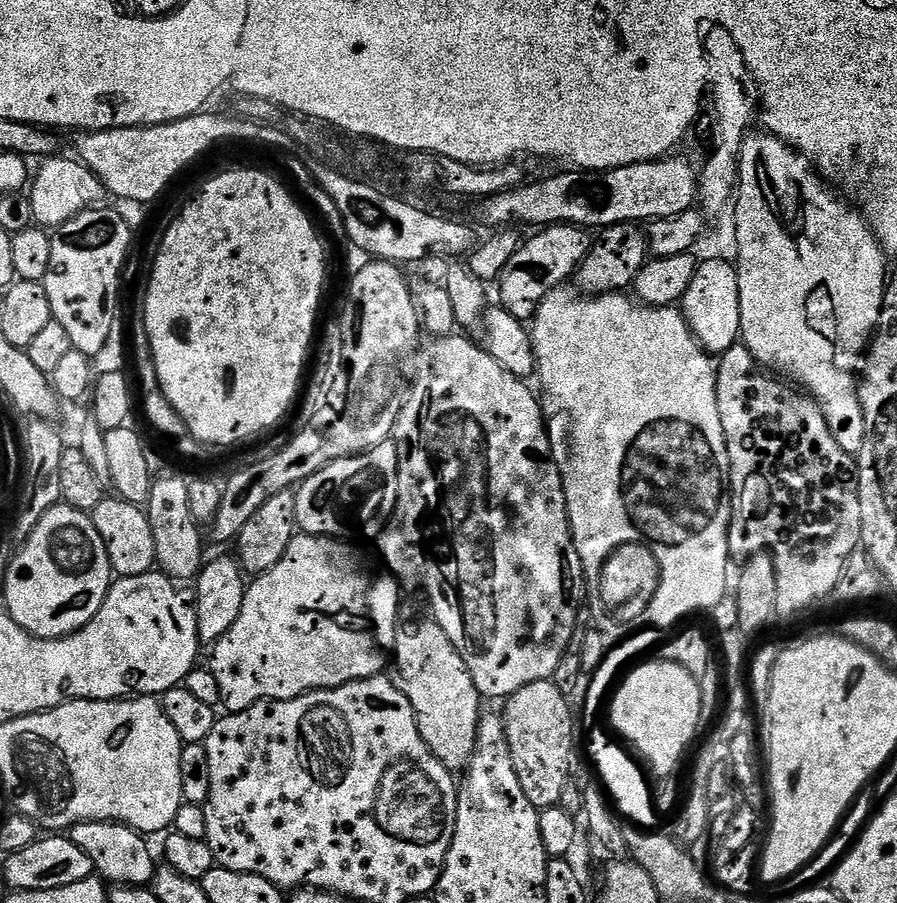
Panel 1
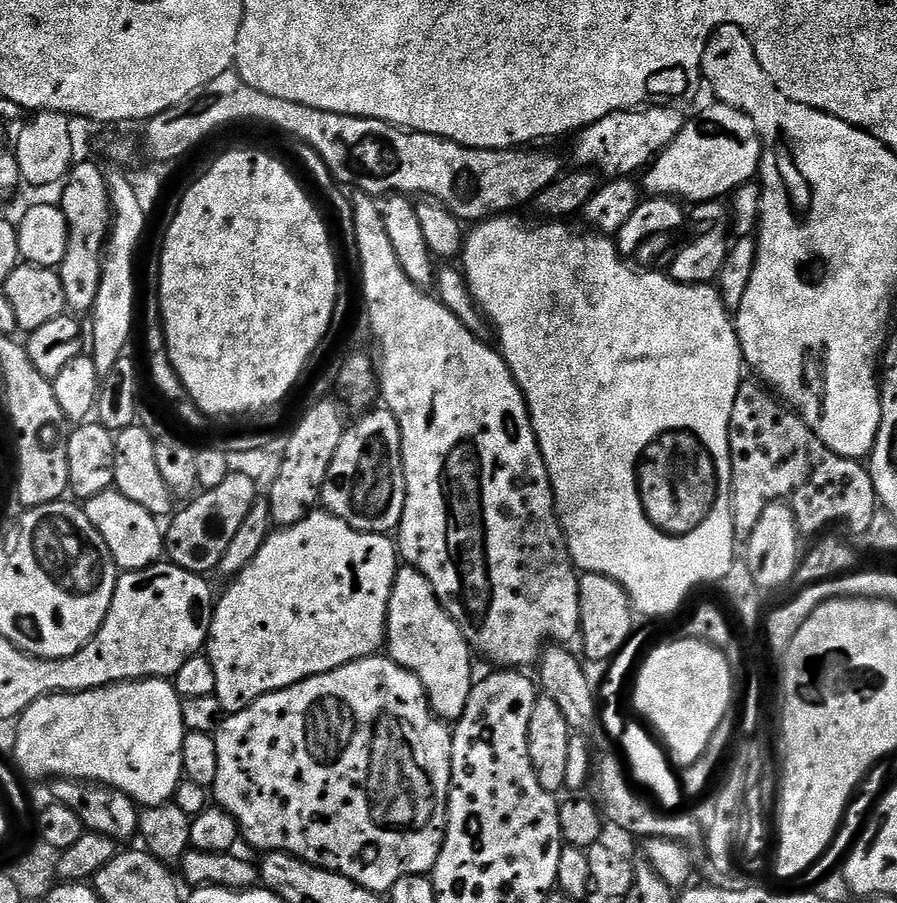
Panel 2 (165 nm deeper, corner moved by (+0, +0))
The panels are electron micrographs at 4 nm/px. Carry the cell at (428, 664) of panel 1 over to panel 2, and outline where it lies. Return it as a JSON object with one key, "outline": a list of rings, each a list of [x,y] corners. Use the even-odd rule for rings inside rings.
{"outline":[[[401,567],[394,578],[394,586],[390,590],[388,603],[388,627],[386,629],[386,652],[398,666],[408,668],[418,678],[428,696],[428,704],[437,719],[455,722],[462,718],[462,710],[466,710],[466,702],[470,698],[470,690],[474,683],[472,676],[472,660],[474,653],[466,642],[462,630],[446,614],[446,610],[438,602],[434,594],[434,586],[416,568]]]}

